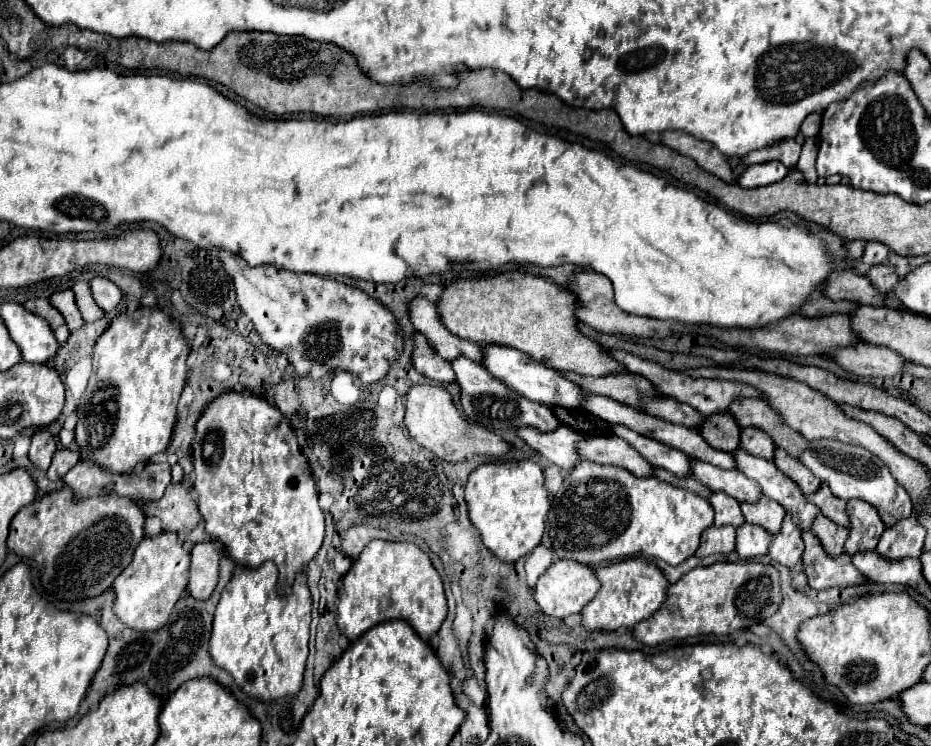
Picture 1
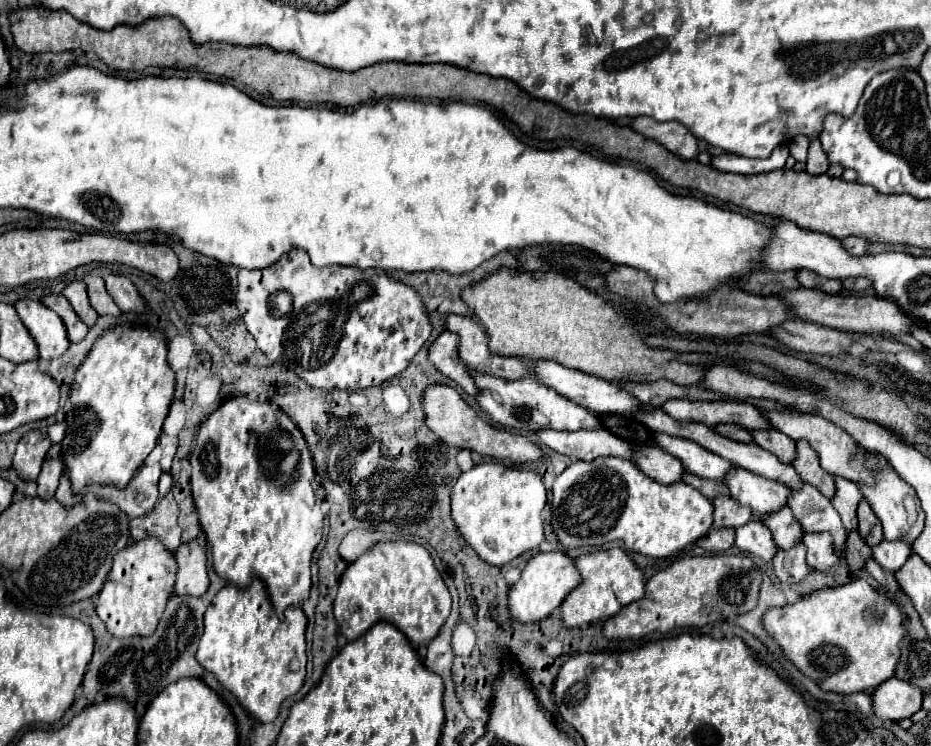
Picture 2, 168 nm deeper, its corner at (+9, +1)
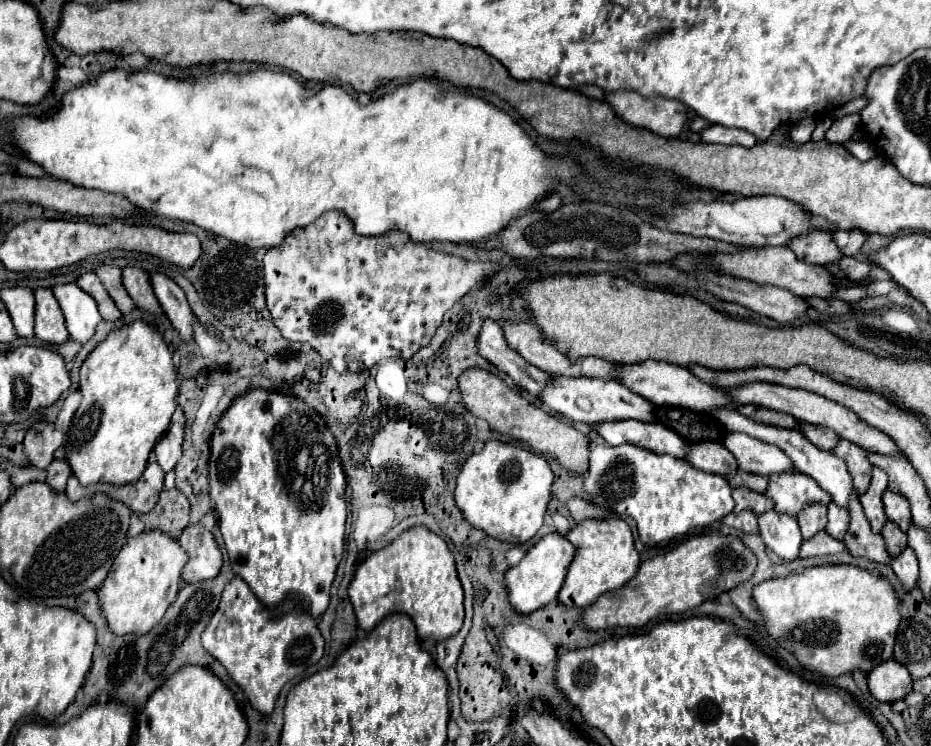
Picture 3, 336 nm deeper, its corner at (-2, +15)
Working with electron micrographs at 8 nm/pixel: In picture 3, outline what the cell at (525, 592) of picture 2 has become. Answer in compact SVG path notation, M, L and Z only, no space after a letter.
M550 533L550 535L542 537L516 567L510 567L506 571L506 587L508 587L510 605L518 613L528 615L528 613L534 613L536 609L556 601L556 597L564 585L568 565L572 563L572 557L576 557L574 553L576 553L576 549L566 537L562 537L558 533Z

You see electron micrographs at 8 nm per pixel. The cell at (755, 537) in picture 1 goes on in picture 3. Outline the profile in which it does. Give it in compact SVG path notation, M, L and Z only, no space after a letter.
M776 511L758 515L758 533L766 547L784 561L794 561L804 541L796 517L788 517Z

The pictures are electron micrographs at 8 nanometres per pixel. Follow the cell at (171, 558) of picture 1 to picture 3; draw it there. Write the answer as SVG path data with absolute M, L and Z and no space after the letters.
M142 531L138 537L128 539L124 549L120 549L104 585L98 589L98 599L110 631L114 635L148 633L176 599L176 593L182 587L180 575L186 561L188 553L164 531Z

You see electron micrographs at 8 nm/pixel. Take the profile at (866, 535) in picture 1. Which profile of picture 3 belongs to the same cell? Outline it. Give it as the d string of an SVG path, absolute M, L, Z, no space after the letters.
M886 491L882 495L882 503L884 503L884 513L890 521L894 521L902 531L906 531L910 527L910 505L902 495L896 495L894 491Z

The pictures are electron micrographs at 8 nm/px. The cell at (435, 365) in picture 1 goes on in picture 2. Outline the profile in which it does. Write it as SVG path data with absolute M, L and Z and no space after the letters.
M443 331L429 349L429 361L437 365L443 375L449 375L449 379L453 379L465 393L479 395L479 387L469 375L465 361L459 357L459 335Z

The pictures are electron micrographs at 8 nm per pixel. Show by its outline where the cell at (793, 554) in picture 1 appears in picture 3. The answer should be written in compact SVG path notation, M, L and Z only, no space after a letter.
M820 531L820 533L816 533L816 537L804 541L804 545L800 547L800 559L806 559L806 557L824 557L824 555L840 553L844 549L846 549L844 543L828 537L826 531Z

